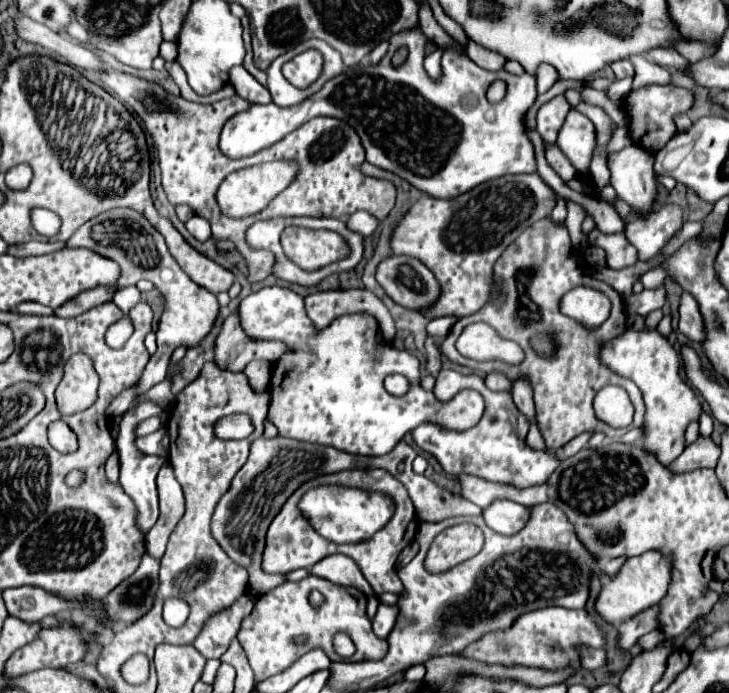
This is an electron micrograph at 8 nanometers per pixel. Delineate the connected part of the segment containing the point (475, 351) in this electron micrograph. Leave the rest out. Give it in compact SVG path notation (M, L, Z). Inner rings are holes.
M468 324L462 330L456 348L462 356L478 362L500 360L506 364L520 364L524 360L522 348L518 348L516 342L502 340L488 324Z

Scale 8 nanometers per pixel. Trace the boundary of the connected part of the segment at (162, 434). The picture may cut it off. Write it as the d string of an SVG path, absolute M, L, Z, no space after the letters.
M158 430L150 436L142 436L136 438L136 448L144 454L156 454L156 456L166 456L166 448L168 448L168 436L166 430Z

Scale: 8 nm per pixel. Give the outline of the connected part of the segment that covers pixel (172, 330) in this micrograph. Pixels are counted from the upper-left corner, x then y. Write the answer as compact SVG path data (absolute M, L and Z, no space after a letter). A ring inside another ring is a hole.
M116 208L116 210L108 210L102 212L98 218L90 218L86 224L82 224L72 238L66 242L66 246L70 248L88 248L104 258L114 260L120 266L120 280L118 284L136 284L138 280L146 278L150 280L160 292L164 292L166 298L166 306L164 312L160 316L158 322L158 330L156 330L156 342L158 342L158 350L156 354L150 356L150 362L146 364L142 378L126 388L108 408L108 416L116 418L122 412L126 412L126 408L130 408L130 404L146 394L154 384L162 382L166 378L166 364L172 356L172 352L176 350L176 346L186 346L192 348L196 346L214 326L216 314L220 310L220 304L216 300L216 294L208 292L206 288L198 286L196 282L192 282L186 272L178 266L178 262L172 258L164 236L136 210L132 208Z

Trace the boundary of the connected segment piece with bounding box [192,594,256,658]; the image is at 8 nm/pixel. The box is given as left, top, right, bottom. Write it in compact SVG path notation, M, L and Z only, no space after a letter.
M244 594L234 604L224 608L222 612L212 614L204 622L200 634L194 638L192 646L204 658L220 658L228 650L232 638L236 638L242 620L252 612L254 604L256 604L256 598L250 594Z

